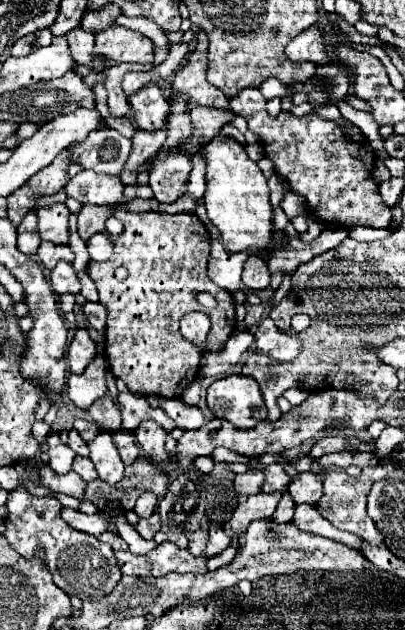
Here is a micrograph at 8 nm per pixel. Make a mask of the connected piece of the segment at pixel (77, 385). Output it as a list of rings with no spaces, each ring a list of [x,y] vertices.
[[[97,356],[81,376],[73,376],[73,374],[69,376],[67,394],[77,408],[87,410],[97,398],[107,394],[105,366],[107,366],[105,358]]]

